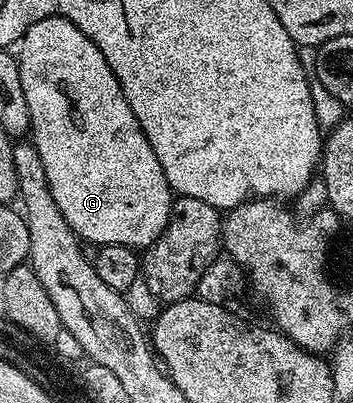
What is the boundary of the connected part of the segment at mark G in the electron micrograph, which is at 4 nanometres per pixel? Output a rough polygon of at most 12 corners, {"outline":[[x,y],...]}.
{"outline":[[100,47],[17,50],[30,133],[83,242],[145,250],[172,190]]}

